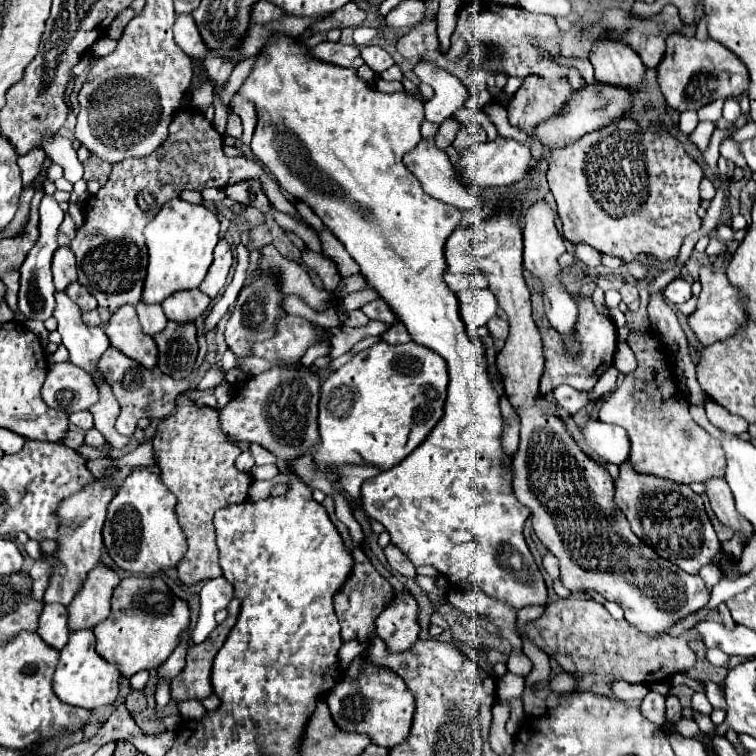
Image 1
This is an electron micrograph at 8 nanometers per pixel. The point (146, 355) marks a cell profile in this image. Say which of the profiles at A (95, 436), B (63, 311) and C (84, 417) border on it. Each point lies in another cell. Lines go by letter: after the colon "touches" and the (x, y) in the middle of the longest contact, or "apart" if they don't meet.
A: apart
B: touches (107, 335)
C: apart

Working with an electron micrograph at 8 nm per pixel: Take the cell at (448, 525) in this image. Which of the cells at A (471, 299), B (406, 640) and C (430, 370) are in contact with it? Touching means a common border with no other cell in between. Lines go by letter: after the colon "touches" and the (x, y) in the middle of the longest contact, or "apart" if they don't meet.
A: touches (460, 314)
B: apart
C: touches (443, 402)

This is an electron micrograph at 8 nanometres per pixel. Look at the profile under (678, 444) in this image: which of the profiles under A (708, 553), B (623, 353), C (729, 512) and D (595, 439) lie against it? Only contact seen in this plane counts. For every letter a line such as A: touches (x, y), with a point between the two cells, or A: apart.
A: touches (655, 477)
B: touches (633, 355)
C: touches (712, 476)
D: touches (622, 428)

